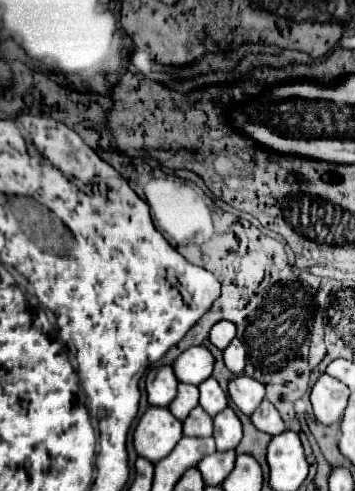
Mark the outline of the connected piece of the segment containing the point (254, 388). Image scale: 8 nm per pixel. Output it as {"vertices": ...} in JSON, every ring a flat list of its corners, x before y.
{"vertices":[[237,376,229,382,227,392,231,396,231,400,235,402,235,406,243,412,243,414,251,414,257,404,261,404,261,400,265,398,265,386,249,376]]}

